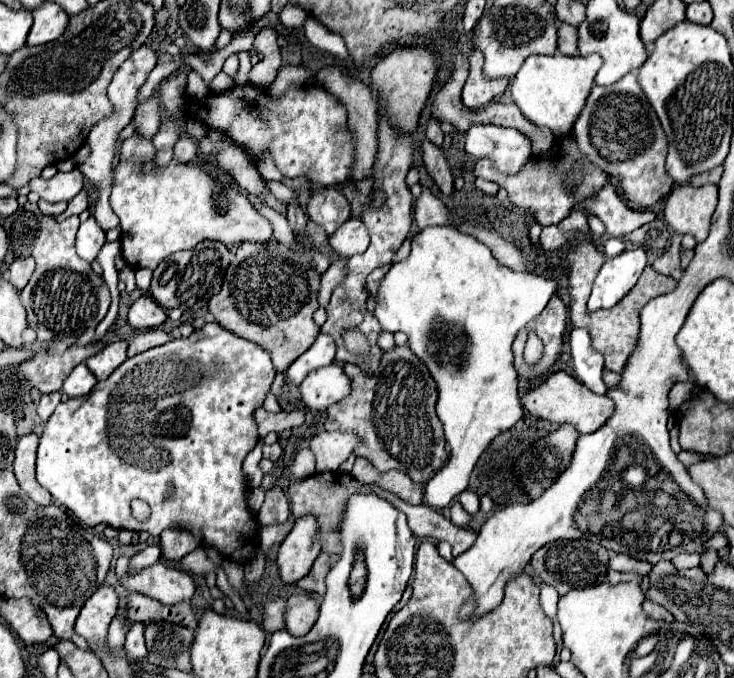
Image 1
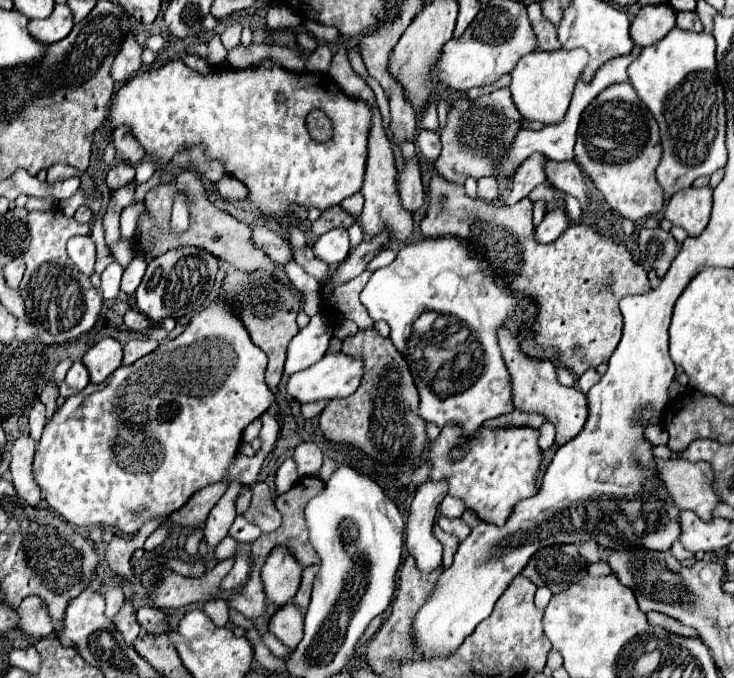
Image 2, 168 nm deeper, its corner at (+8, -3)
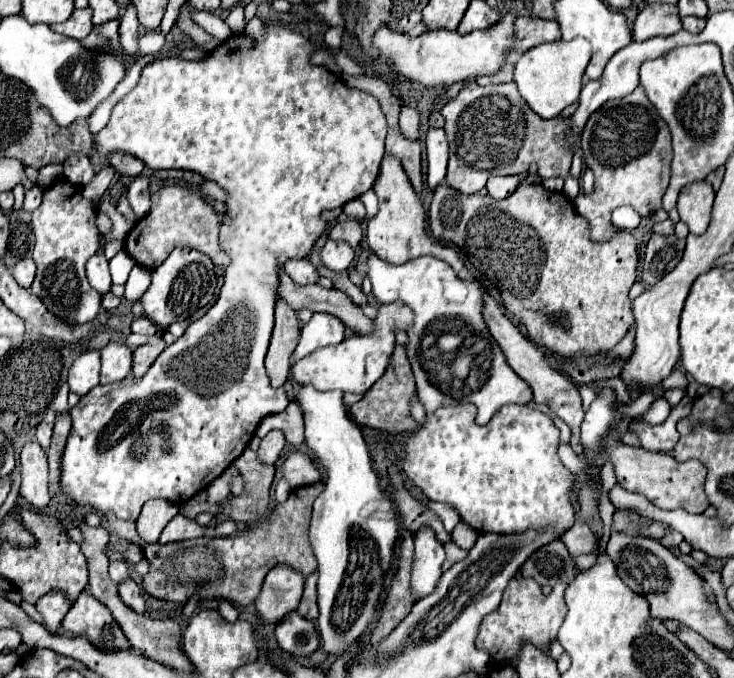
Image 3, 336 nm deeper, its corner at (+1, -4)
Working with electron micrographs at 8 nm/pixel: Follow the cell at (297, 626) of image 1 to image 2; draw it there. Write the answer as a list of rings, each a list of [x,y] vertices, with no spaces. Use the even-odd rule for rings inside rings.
[[[287,603],[269,621],[269,631],[289,649],[295,649],[303,639],[303,613],[293,605]]]

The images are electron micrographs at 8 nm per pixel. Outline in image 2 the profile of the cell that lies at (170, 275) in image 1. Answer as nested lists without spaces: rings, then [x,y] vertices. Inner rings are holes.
[[[179,247],[167,251],[149,263],[143,281],[135,291],[135,305],[143,315],[147,315],[155,323],[161,323],[167,317],[181,319],[193,315],[203,307],[209,291],[213,289],[217,271],[219,261],[199,247]]]

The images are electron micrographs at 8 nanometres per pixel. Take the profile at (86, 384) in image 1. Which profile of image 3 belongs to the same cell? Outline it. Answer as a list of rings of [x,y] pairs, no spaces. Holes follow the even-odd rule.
[[[84,352],[76,358],[68,374],[68,386],[76,394],[88,394],[94,386],[98,386],[100,374],[100,354],[98,352]]]

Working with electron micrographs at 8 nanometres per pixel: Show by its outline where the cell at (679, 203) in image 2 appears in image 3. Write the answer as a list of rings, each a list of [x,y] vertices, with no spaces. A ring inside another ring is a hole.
[[[694,182],[682,188],[678,196],[678,214],[692,234],[704,234],[710,224],[714,190],[708,182]]]

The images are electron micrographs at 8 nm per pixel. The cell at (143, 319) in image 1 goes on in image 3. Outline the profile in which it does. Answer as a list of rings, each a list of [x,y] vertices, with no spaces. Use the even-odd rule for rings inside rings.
[[[140,316],[140,318],[134,318],[134,322],[132,322],[132,332],[152,336],[152,334],[158,332],[158,328],[156,328],[156,326],[146,318],[146,316]]]

